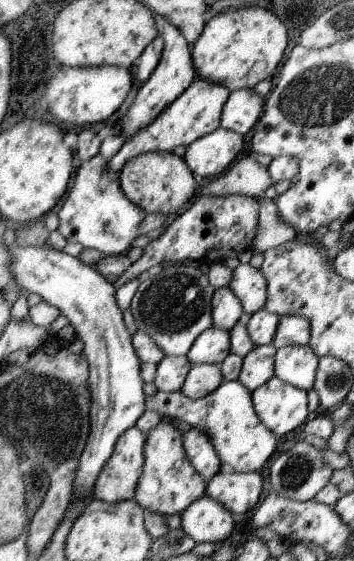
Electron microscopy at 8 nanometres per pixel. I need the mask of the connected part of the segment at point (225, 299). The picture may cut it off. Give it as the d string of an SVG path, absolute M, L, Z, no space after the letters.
M228 286L215 289L211 300L213 327L229 333L241 321L243 313L241 302Z

